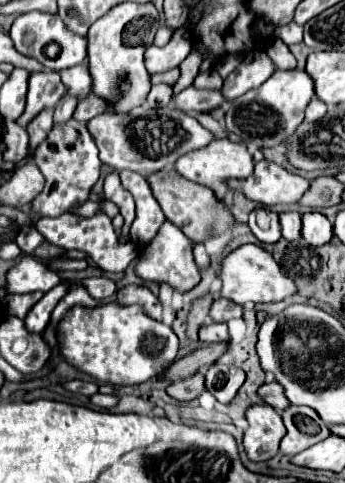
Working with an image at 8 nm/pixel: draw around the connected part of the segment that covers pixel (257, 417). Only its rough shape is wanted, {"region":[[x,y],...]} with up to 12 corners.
{"region":[[269,405],[247,409],[243,447],[251,461],[279,453],[285,425]]}

